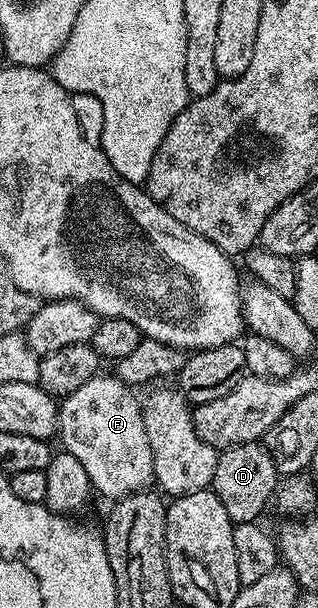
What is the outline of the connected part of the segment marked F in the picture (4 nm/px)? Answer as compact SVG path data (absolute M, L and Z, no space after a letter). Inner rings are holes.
M100 372L88 384L76 388L76 392L61 399L58 407L57 437L62 438L61 449L67 454L76 456L84 472L88 472L88 480L95 491L98 490L109 500L117 500L145 490L154 482L154 452L155 443L148 436L142 419L143 403L131 387L126 386L113 373Z

